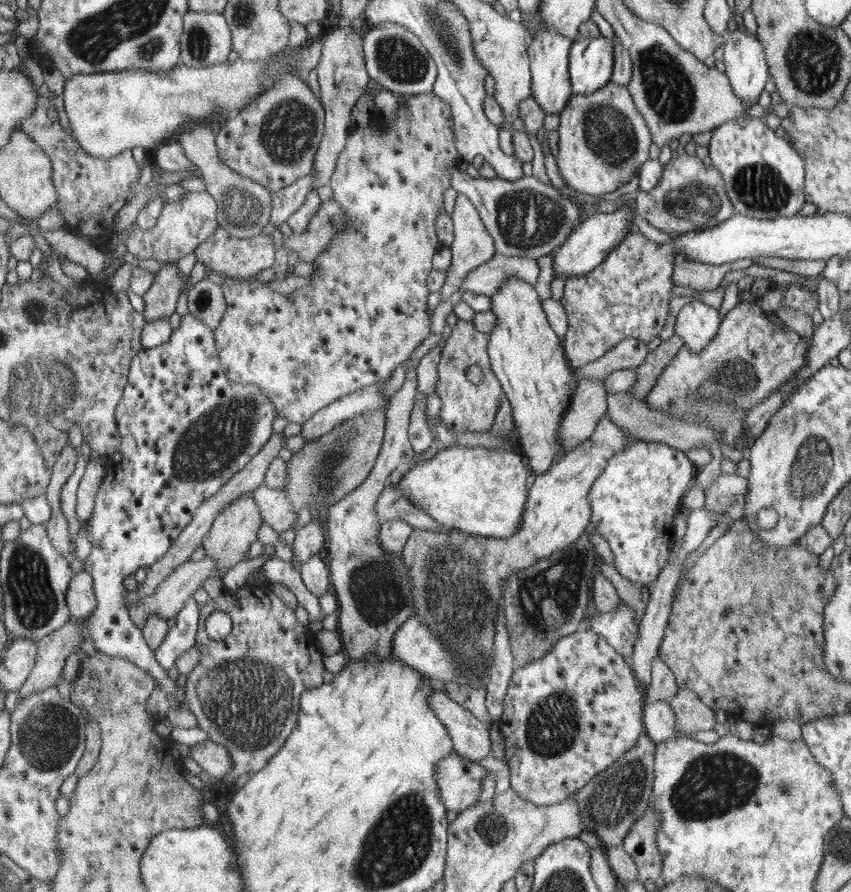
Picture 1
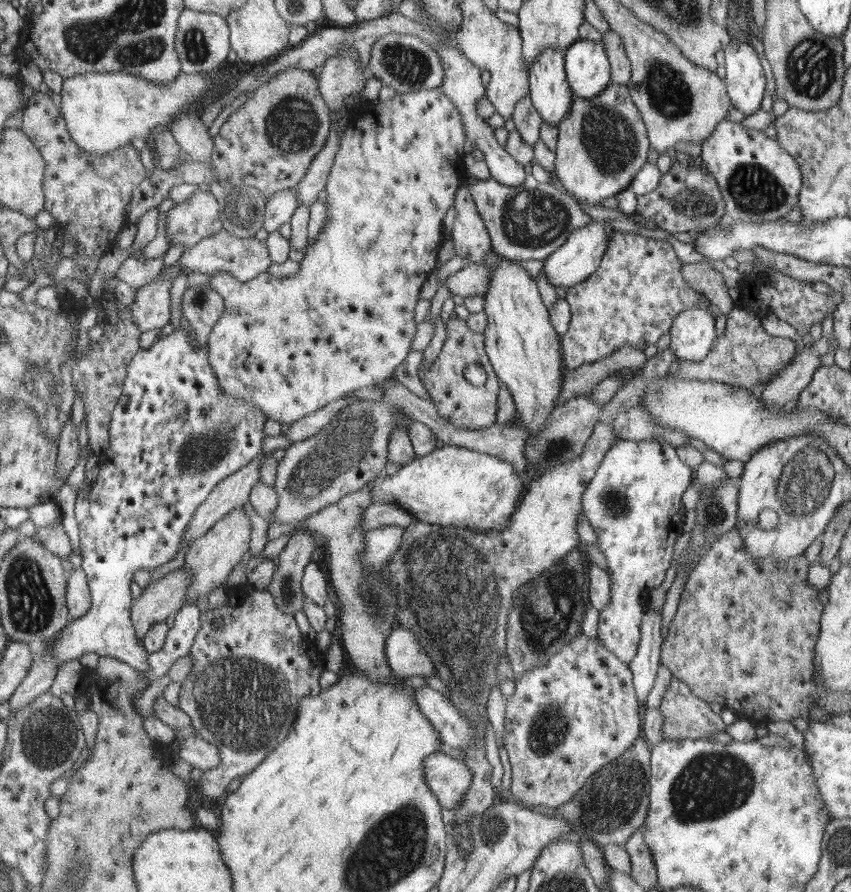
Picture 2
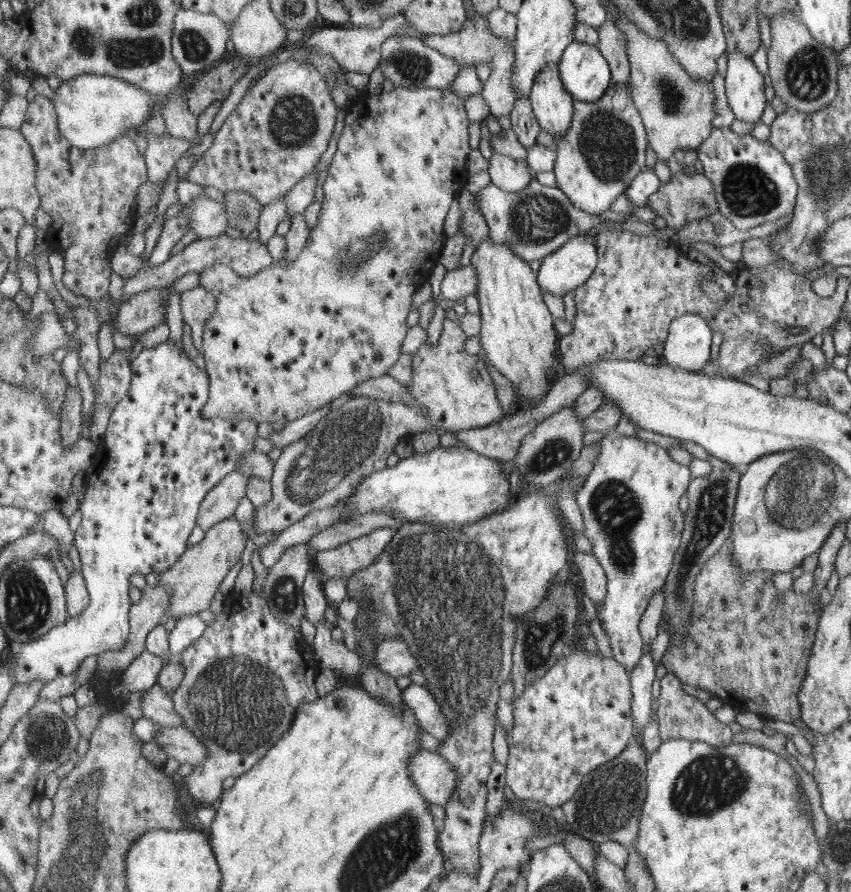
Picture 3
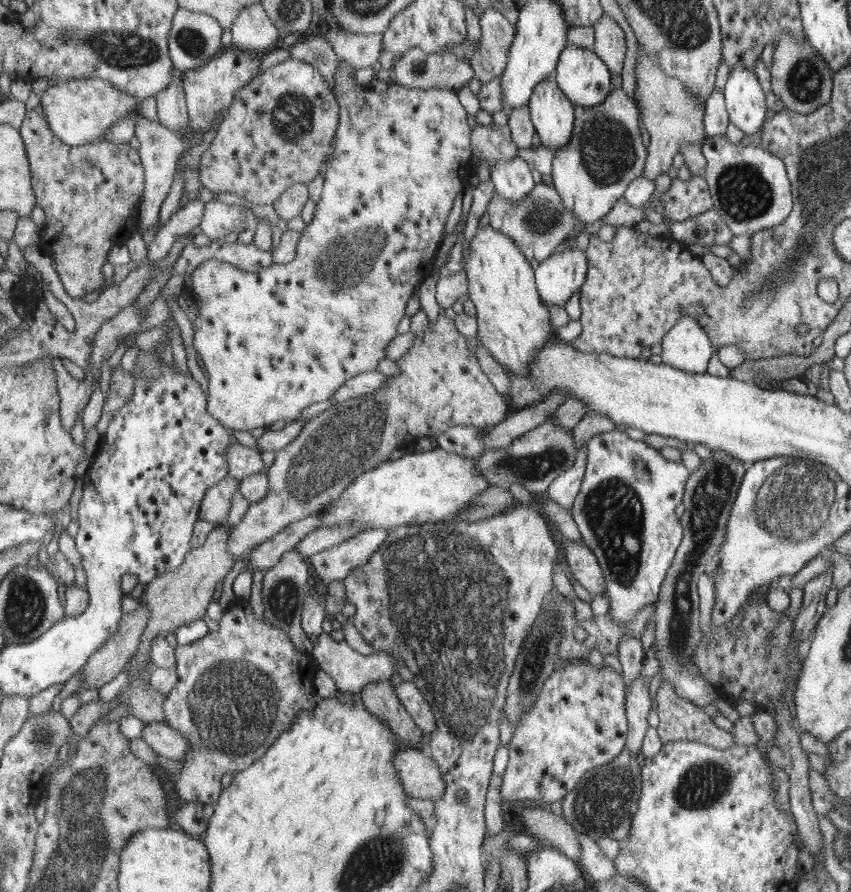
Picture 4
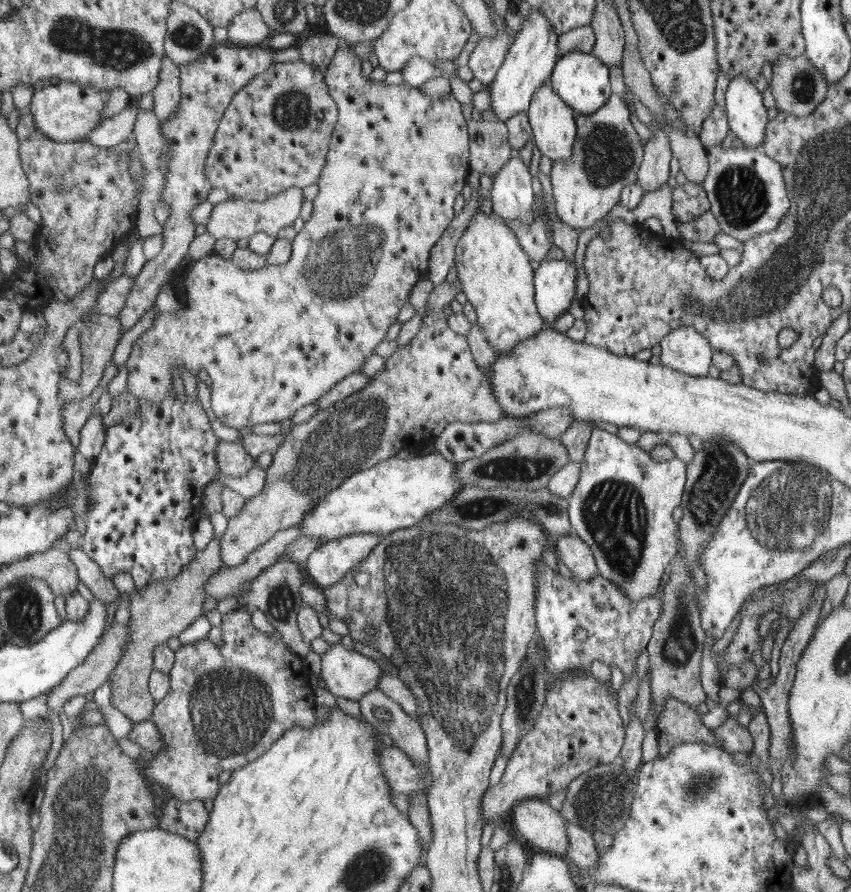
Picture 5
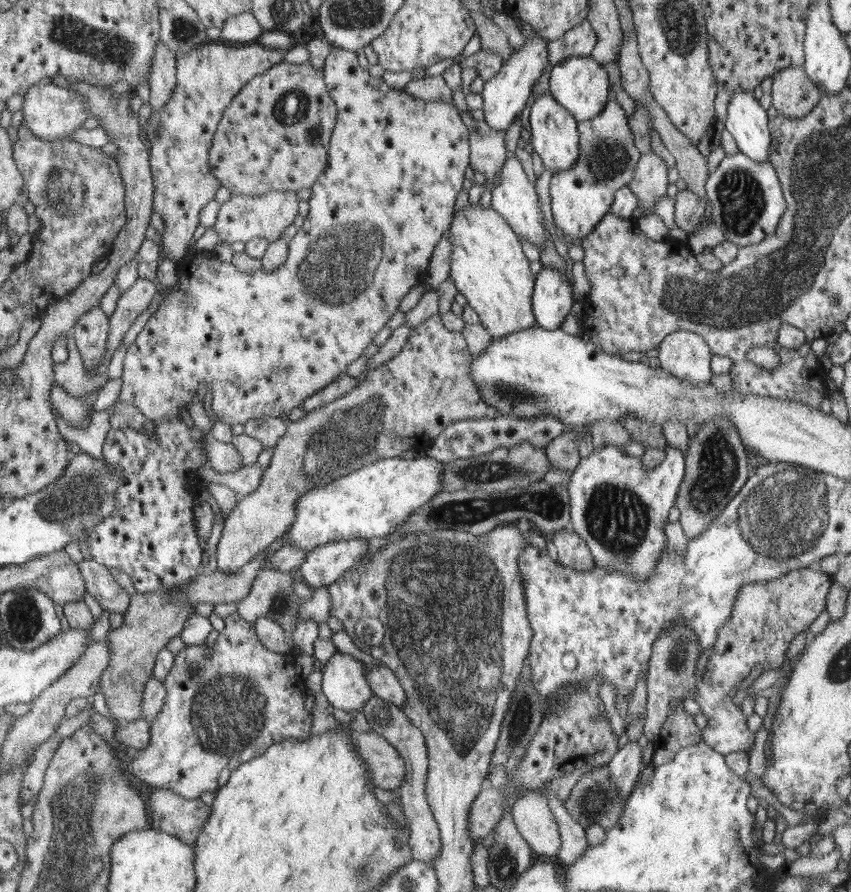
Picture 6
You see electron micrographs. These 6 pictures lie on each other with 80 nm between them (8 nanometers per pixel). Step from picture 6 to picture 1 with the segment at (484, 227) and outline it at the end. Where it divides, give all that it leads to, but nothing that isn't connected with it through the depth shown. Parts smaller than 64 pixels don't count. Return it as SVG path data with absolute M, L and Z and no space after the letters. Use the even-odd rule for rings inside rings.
M498 253L482 266L467 272L461 292L472 291L491 297L497 325L491 334L488 354L491 370L502 384L503 396L512 405L515 439L528 456L530 468L542 475L555 464L559 454L562 415L575 392L574 373L563 350L563 342L549 325L534 288L540 268L535 258Z

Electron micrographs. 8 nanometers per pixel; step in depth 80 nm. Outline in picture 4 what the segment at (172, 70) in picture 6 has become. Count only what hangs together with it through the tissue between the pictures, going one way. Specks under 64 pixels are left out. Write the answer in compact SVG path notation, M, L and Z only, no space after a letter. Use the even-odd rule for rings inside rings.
M174 69L173 81L163 92L156 94L156 98L159 123L162 126L176 134L189 126L183 80L178 72L174 73Z

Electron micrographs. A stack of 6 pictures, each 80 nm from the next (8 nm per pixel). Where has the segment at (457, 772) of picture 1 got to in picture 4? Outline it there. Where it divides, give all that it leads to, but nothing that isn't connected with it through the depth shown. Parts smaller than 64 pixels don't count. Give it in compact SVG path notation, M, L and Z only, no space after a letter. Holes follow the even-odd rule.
M399 750L393 758L408 796L424 800L440 800L447 790L447 782L439 764L427 751Z

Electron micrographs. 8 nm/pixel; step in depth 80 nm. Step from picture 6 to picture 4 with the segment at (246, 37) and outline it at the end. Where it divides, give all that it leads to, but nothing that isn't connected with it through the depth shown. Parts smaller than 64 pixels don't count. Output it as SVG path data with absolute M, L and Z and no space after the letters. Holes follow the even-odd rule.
M262 3L248 6L235 18L232 30L232 47L248 54L265 55L280 46L284 34L263 8Z

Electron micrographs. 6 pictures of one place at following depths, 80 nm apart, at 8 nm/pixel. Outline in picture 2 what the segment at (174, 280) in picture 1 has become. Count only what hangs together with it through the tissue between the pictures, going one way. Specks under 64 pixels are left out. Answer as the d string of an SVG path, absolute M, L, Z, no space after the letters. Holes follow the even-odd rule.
M170 279L151 281L137 290L136 302L132 303L131 313L135 323L144 332L162 329L170 320Z

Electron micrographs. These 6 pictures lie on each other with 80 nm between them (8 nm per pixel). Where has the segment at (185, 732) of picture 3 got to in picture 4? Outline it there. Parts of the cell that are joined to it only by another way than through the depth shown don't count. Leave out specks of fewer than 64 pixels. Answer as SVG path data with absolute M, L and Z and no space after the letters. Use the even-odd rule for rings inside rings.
M145 723L141 738L158 755L170 760L181 760L191 751L190 741L179 730L166 723Z

